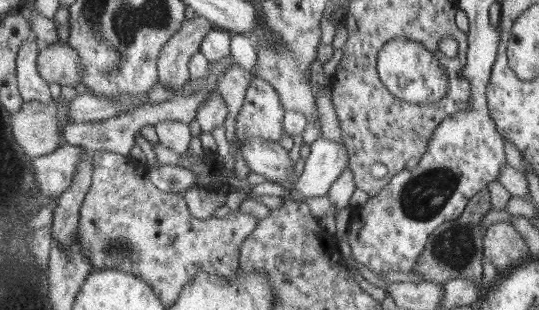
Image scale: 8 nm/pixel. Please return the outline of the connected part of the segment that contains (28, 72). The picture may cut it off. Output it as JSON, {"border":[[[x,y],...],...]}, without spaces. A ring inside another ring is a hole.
{"border":[[[34,37],[29,38],[18,50],[17,77],[18,88],[21,90],[25,101],[38,100],[47,104],[53,101],[49,86],[38,68],[38,55],[42,45]]]}

